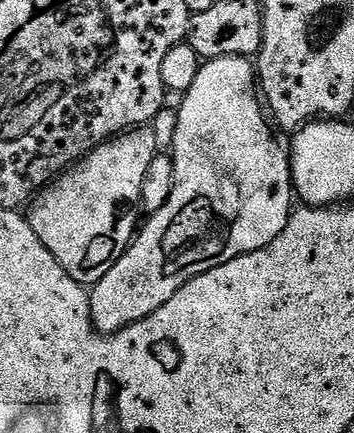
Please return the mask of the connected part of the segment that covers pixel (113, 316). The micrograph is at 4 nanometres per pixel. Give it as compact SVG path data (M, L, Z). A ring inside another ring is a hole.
M214 57L201 66L195 83L180 98L181 110L177 113L177 126L173 129L173 166L175 187L159 211L148 214L149 222L140 226L129 250L121 256L92 286L89 302L91 319L98 333L118 333L147 315L159 311L179 287L191 279L231 263L239 255L259 251L287 227L289 215L295 208L293 176L286 146L277 142L269 130L266 110L259 96L259 78L255 65L247 57Z

